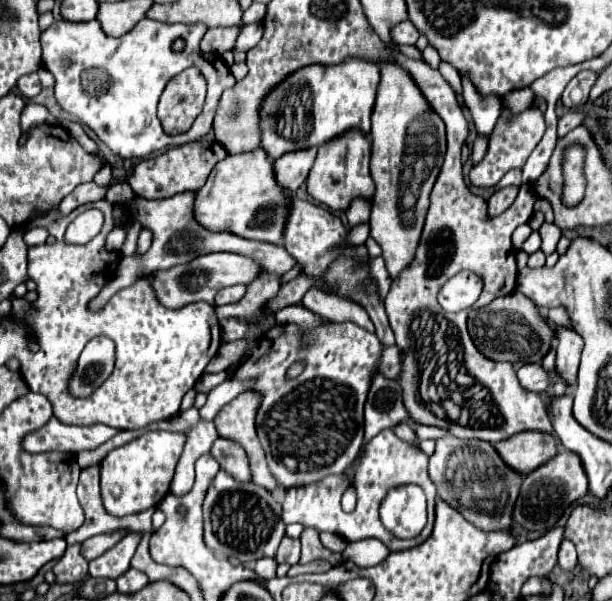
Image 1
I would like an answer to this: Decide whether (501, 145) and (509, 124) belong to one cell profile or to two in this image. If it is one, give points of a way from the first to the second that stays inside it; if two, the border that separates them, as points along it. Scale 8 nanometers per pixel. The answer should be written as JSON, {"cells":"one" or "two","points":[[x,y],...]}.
{"cells":"one","points":[[499,139]]}

